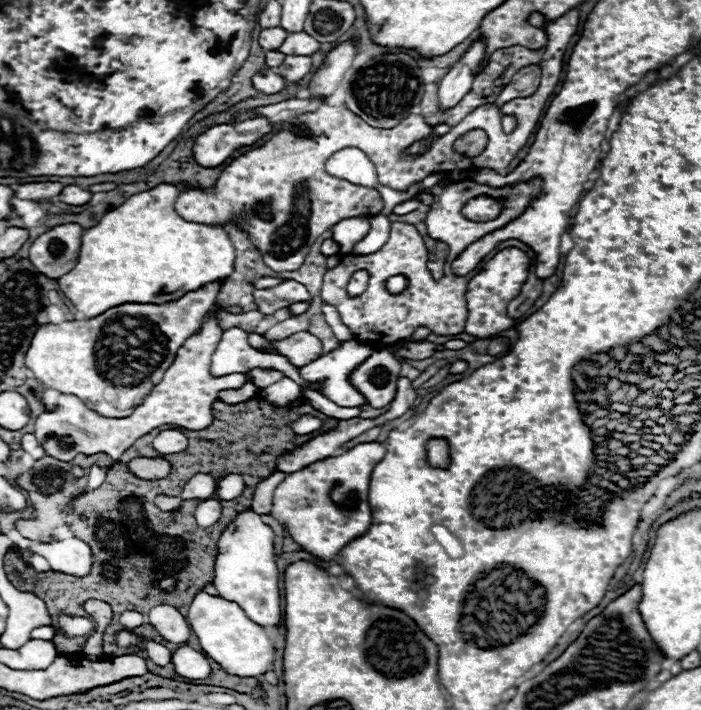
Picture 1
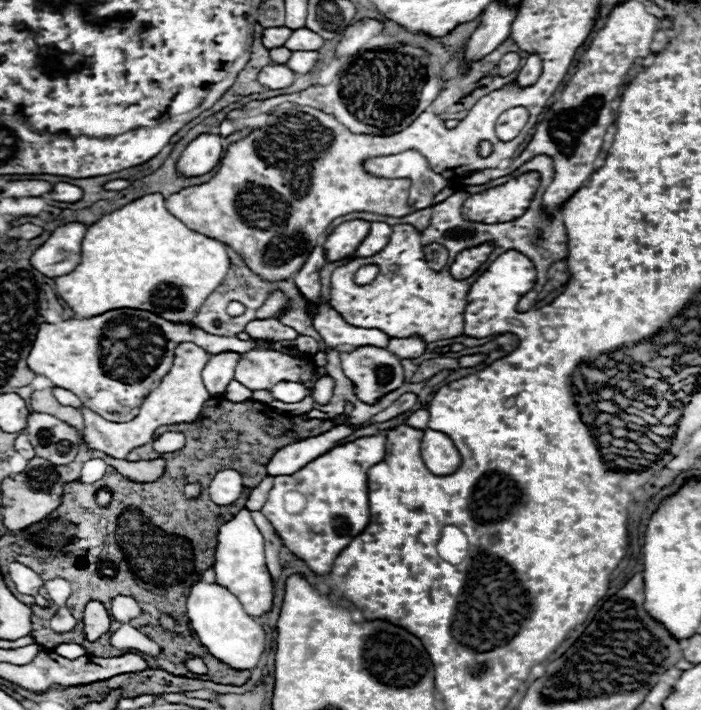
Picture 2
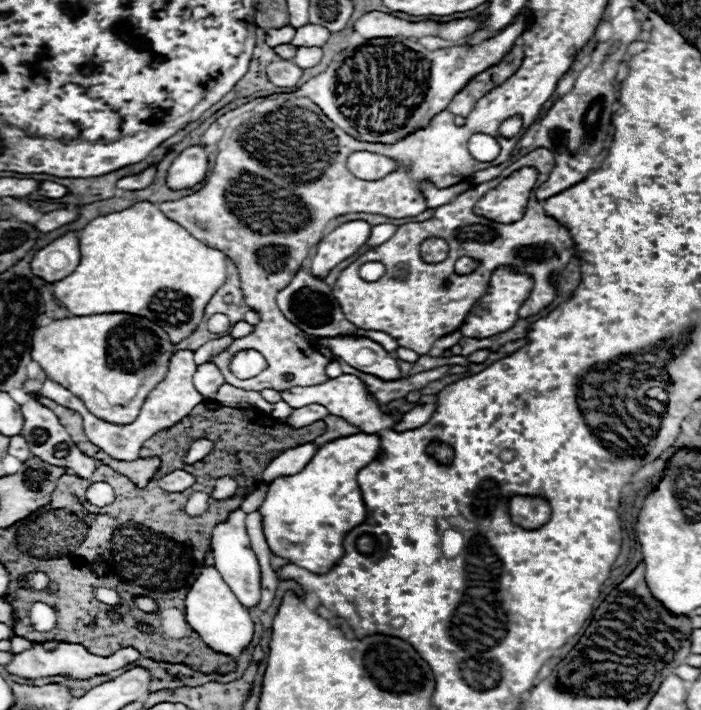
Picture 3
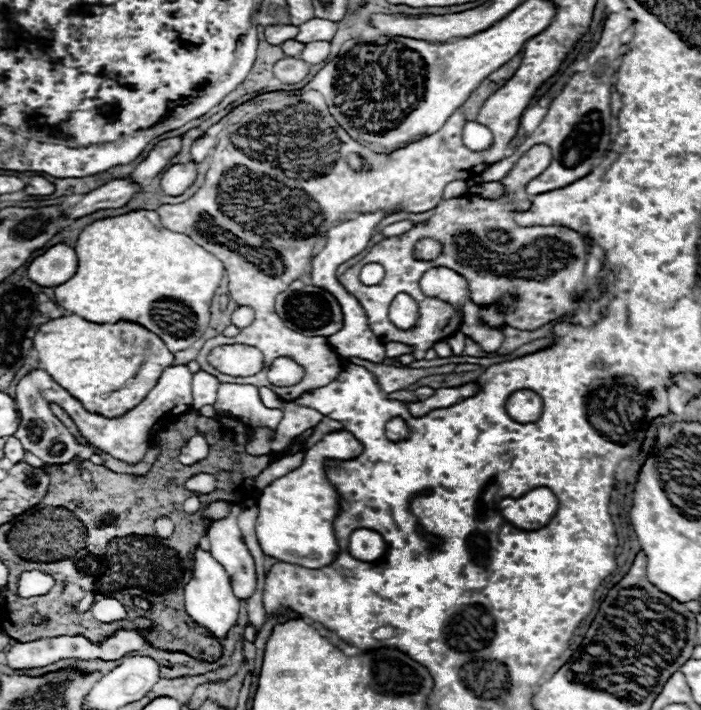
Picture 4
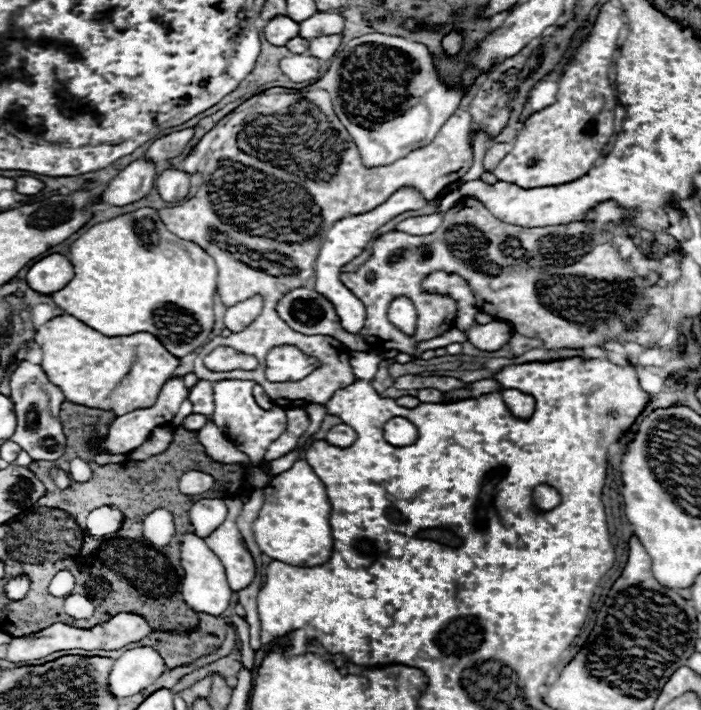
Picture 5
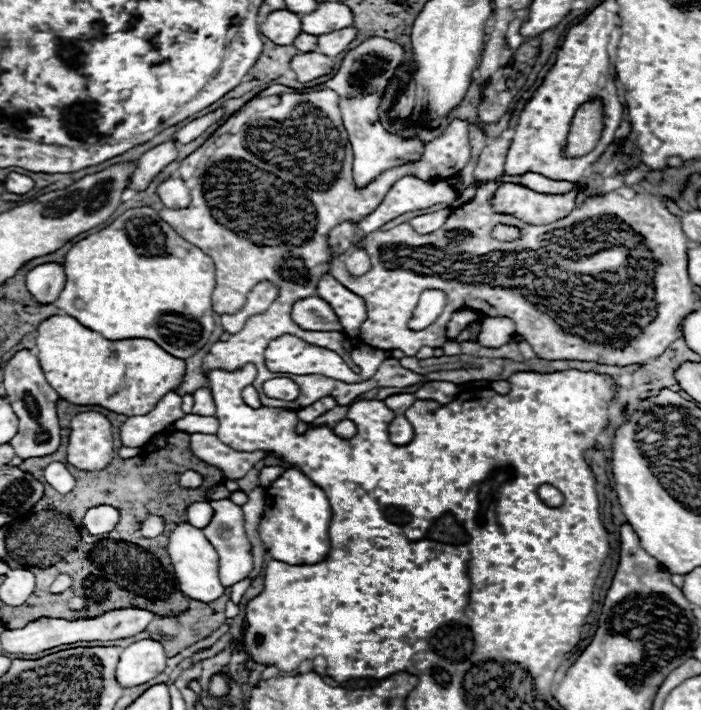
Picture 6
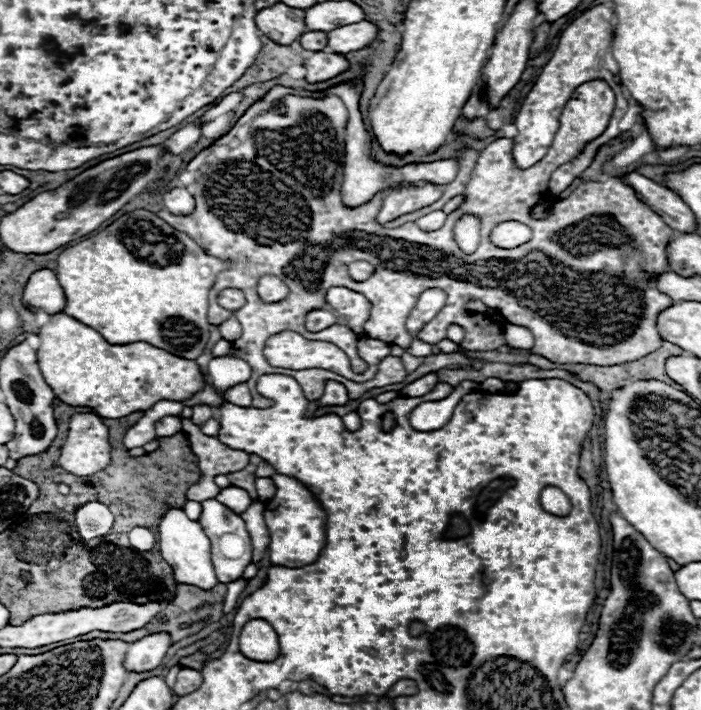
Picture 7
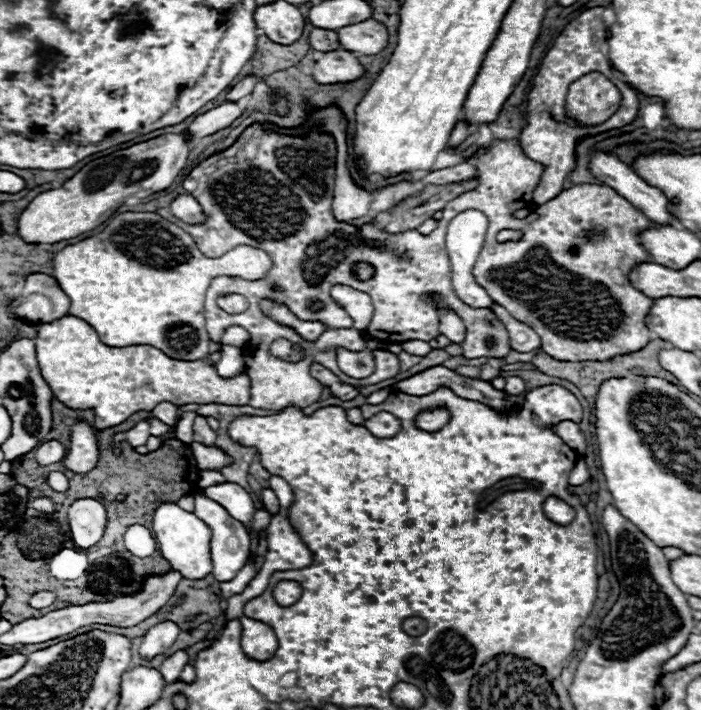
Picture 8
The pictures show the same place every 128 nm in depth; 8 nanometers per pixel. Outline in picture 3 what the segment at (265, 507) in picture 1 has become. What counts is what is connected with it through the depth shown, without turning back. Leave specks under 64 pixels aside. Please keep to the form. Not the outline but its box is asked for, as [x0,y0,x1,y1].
[240,482,268,514]

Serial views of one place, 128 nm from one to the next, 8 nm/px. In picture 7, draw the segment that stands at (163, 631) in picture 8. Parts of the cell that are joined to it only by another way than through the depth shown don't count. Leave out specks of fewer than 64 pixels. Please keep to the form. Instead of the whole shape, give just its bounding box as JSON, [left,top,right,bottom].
[124,634,170,672]

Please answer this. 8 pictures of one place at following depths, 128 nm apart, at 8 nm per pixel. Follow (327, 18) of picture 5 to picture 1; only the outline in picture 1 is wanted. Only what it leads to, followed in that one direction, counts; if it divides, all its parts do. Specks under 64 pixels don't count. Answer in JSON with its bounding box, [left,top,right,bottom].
[280,32,320,56]

